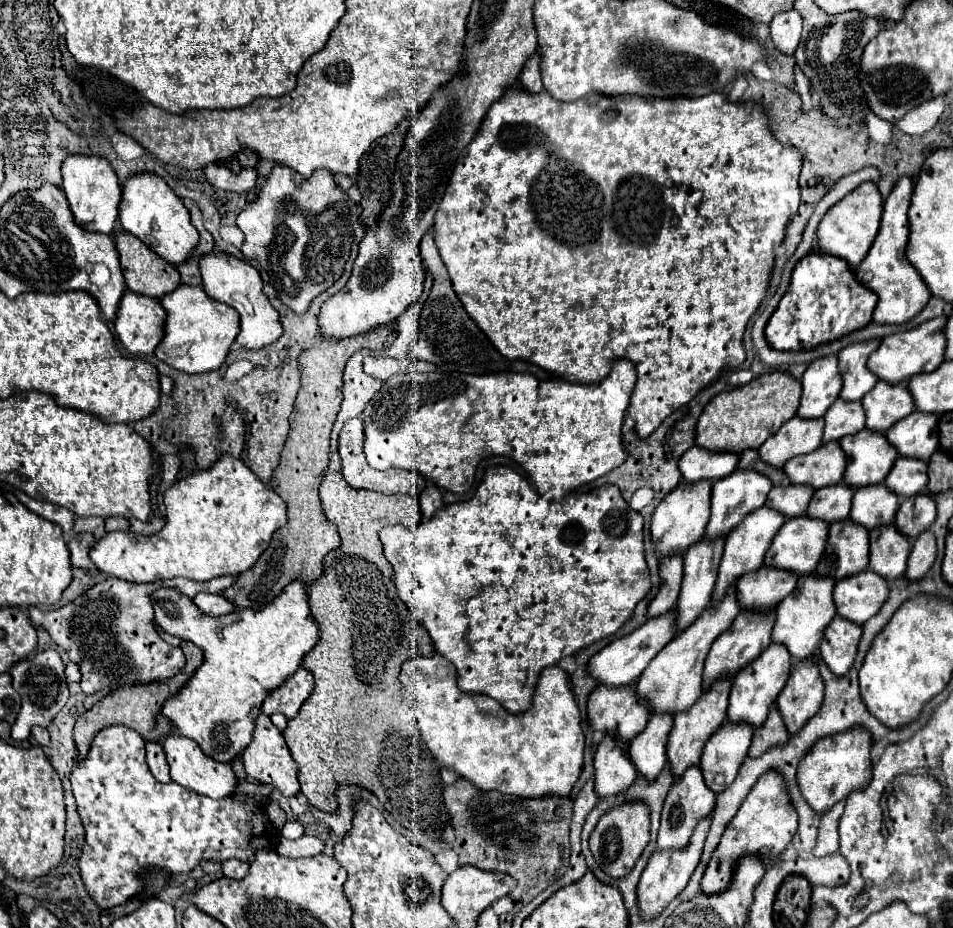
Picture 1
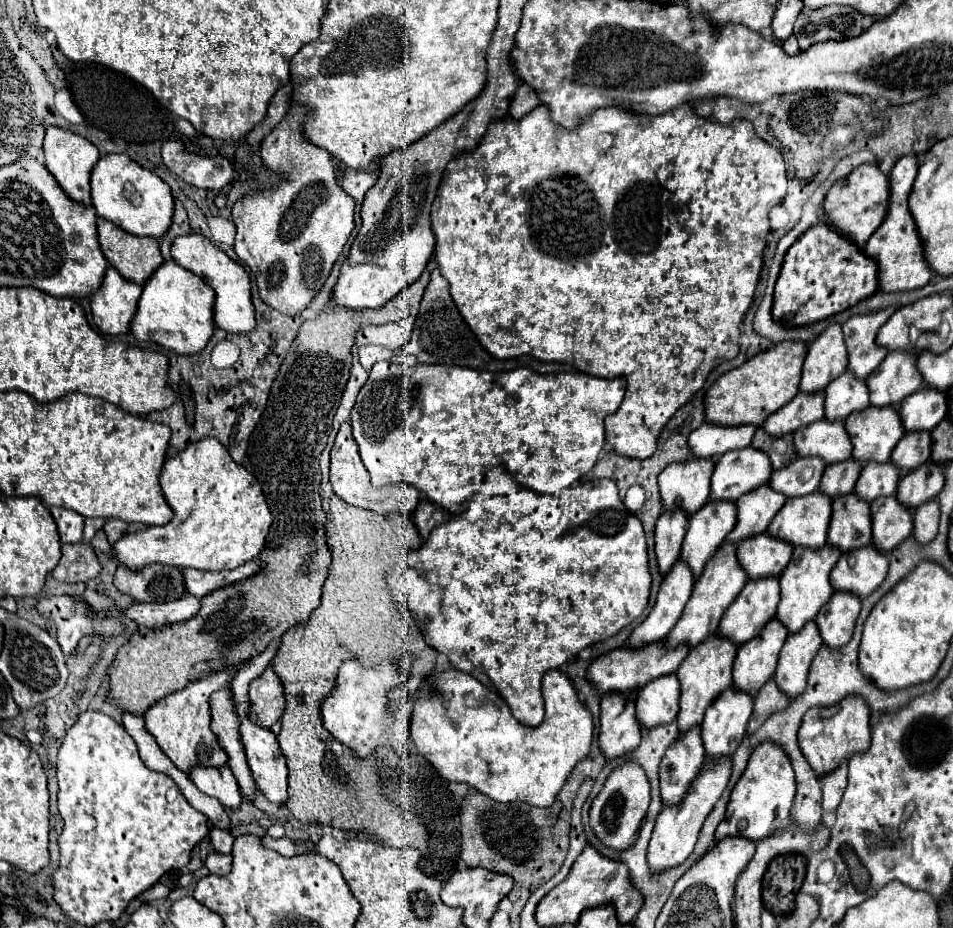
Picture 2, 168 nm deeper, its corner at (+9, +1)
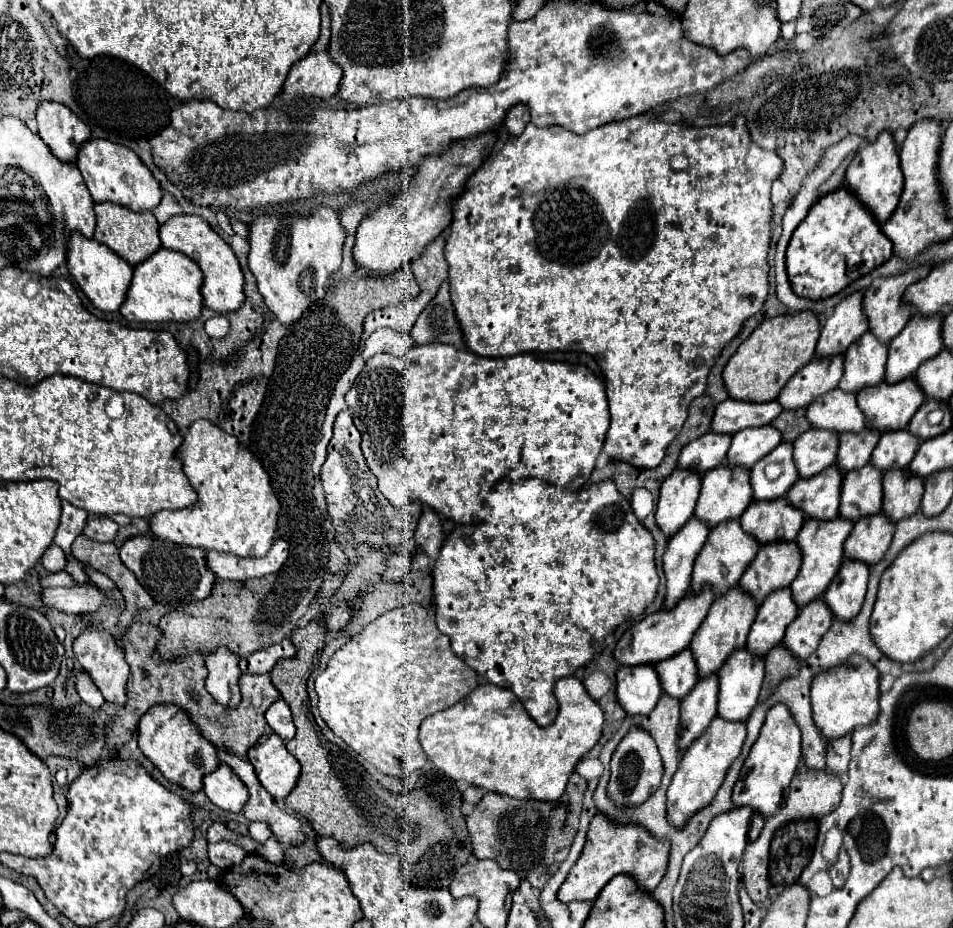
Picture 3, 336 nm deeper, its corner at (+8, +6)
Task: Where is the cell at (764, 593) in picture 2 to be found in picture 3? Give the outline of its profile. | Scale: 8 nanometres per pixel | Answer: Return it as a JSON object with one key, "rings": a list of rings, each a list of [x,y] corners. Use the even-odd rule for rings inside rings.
{"rings":[[[762,544],[756,558],[742,574],[740,586],[762,604],[770,592],[790,586],[790,580],[798,576],[798,564],[802,564],[798,544]]]}

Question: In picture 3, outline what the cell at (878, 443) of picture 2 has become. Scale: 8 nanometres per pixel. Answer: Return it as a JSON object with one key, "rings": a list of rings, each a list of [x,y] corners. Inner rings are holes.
{"rings":[[[914,376],[902,380],[902,384],[876,384],[866,392],[858,392],[858,406],[866,416],[866,426],[880,432],[906,428],[924,400],[926,396],[918,392]]]}

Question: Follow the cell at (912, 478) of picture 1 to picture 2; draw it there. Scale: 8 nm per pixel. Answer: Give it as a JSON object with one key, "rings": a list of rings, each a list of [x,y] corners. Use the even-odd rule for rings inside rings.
{"rings":[[[907,433],[891,453],[891,463],[901,471],[901,475],[925,465],[931,453],[929,433]]]}

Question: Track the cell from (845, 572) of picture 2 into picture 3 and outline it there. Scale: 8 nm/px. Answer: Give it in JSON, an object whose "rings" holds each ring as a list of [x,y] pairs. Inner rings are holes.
{"rings":[[[882,512],[878,516],[866,516],[866,520],[858,520],[844,544],[844,556],[862,560],[868,566],[880,562],[892,542],[894,528],[896,524],[890,524]]]}

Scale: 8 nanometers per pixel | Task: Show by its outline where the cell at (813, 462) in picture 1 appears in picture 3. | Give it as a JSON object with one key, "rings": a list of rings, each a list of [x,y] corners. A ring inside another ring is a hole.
{"rings":[[[826,392],[818,402],[810,404],[806,412],[812,428],[826,428],[836,432],[860,432],[864,428],[862,410],[856,404],[856,396],[846,396],[844,392]]]}

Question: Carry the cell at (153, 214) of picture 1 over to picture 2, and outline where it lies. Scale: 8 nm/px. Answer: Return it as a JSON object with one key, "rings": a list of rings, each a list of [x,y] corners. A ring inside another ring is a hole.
{"rings":[[[105,155],[97,161],[91,173],[91,199],[99,217],[137,237],[153,237],[159,241],[169,231],[169,225],[173,225],[175,199],[171,187],[127,155]]]}

